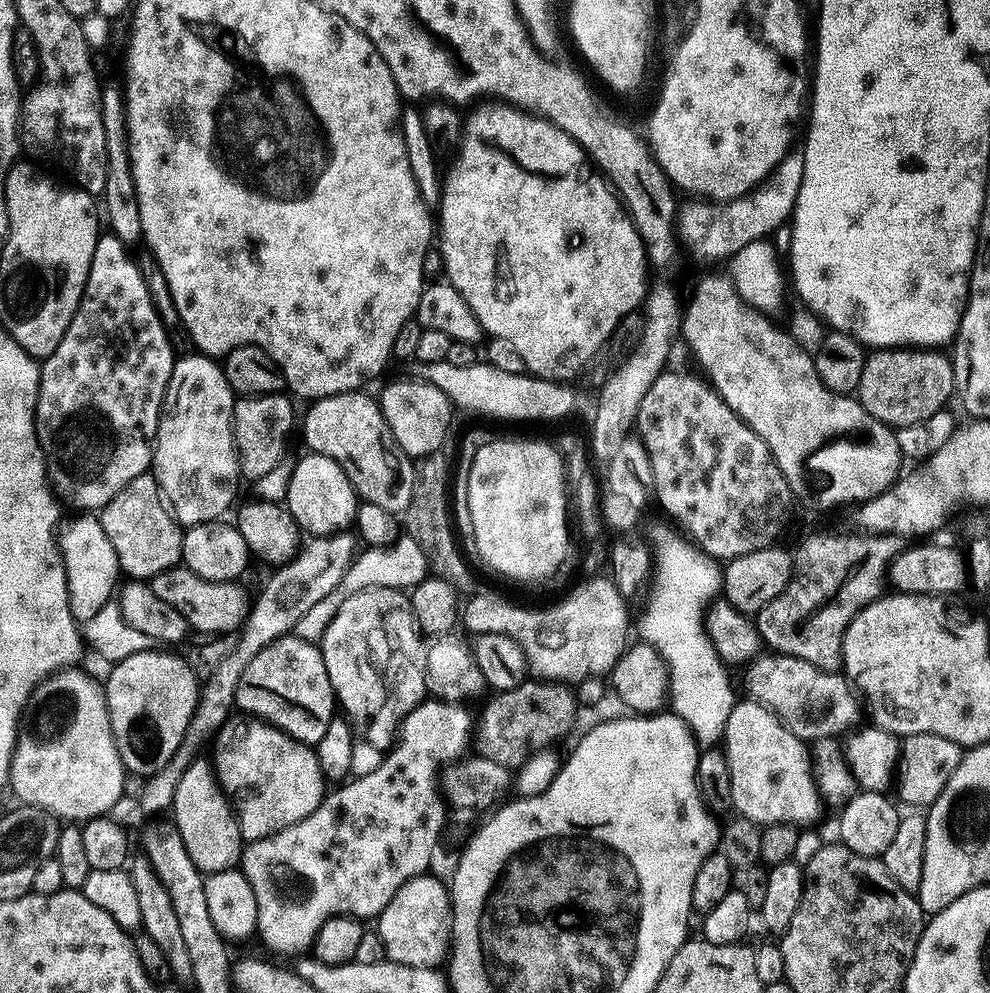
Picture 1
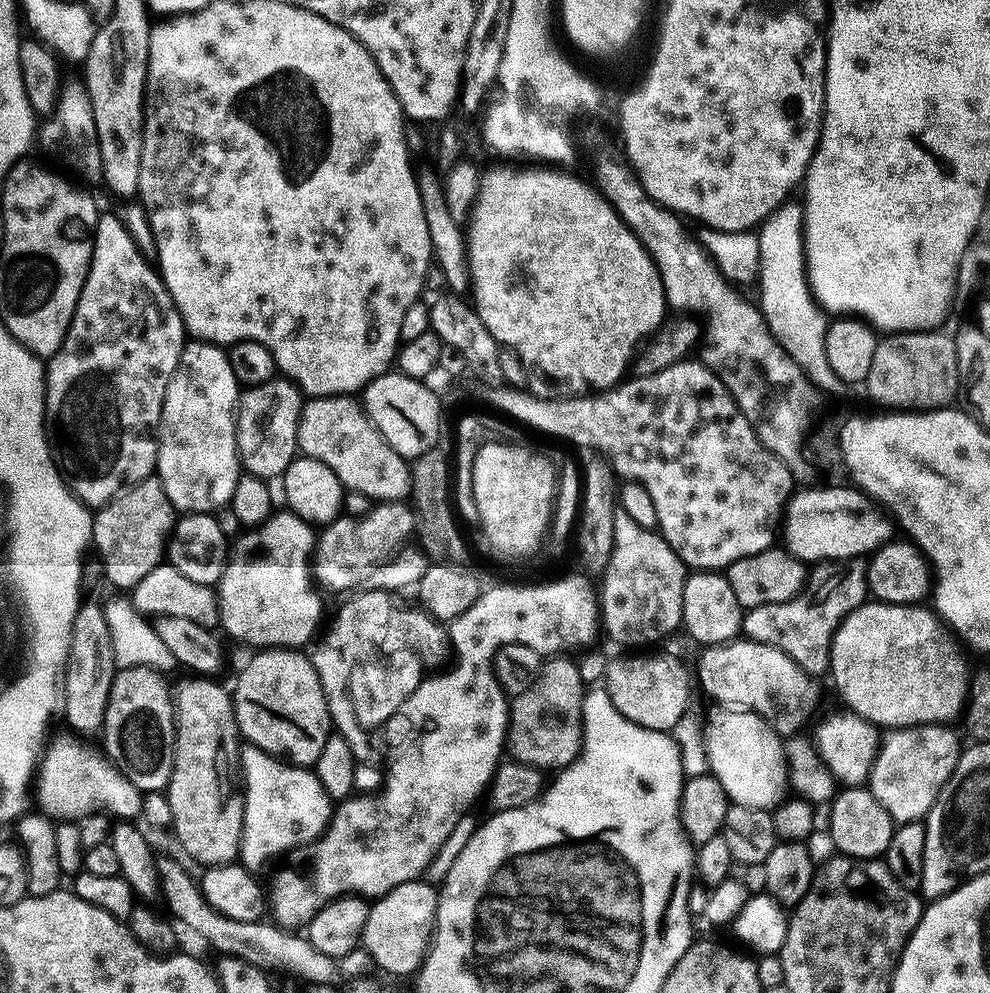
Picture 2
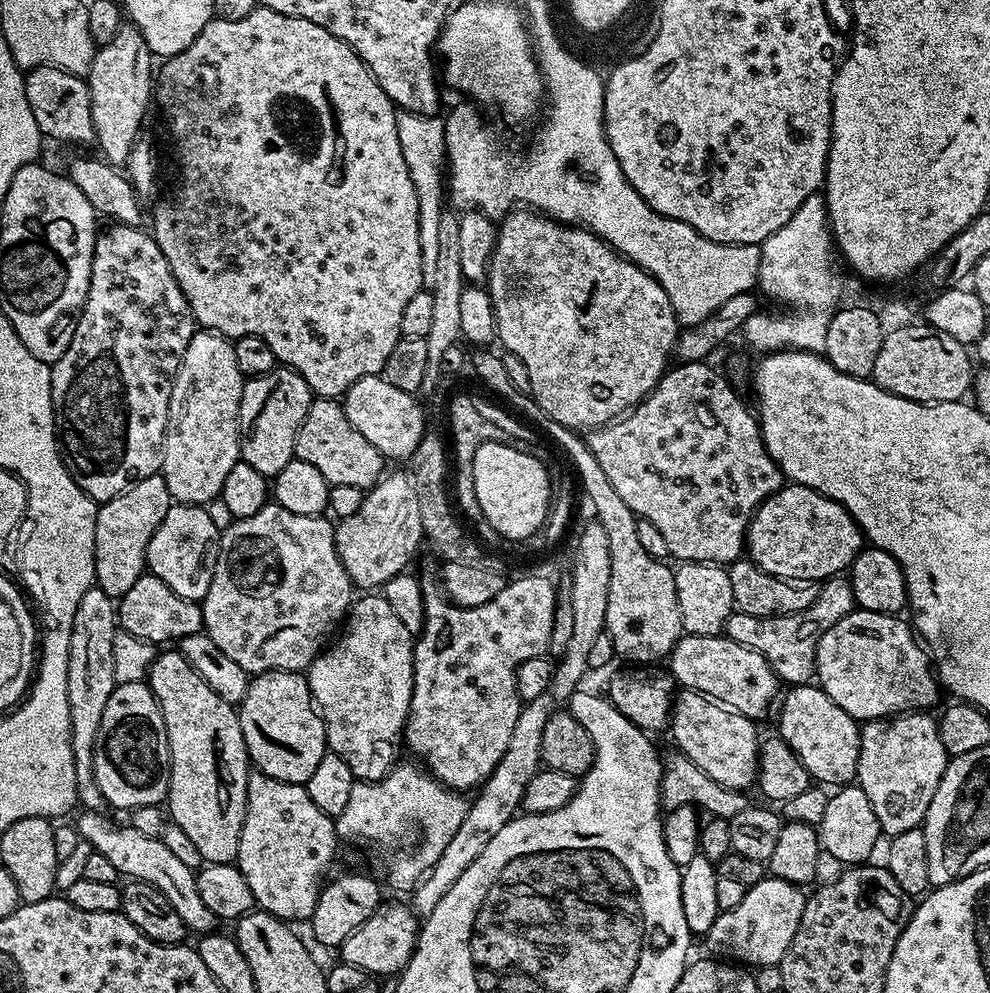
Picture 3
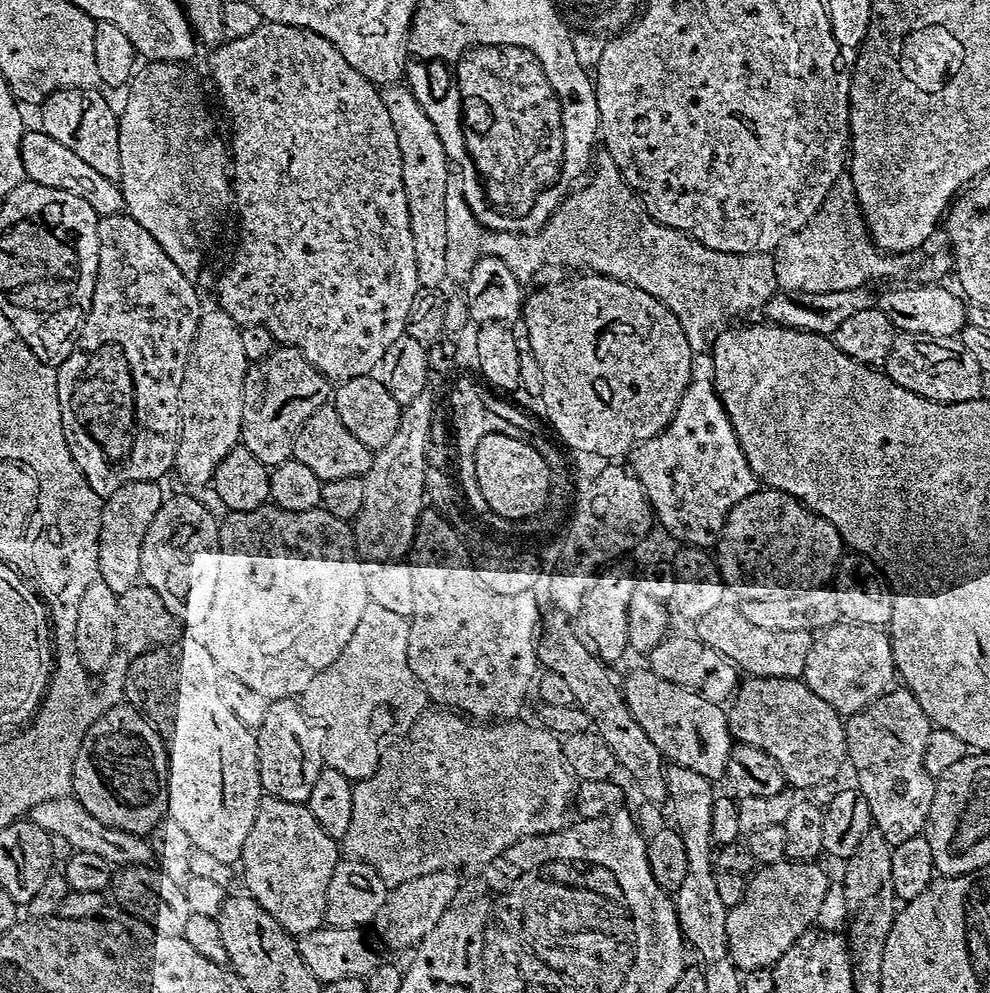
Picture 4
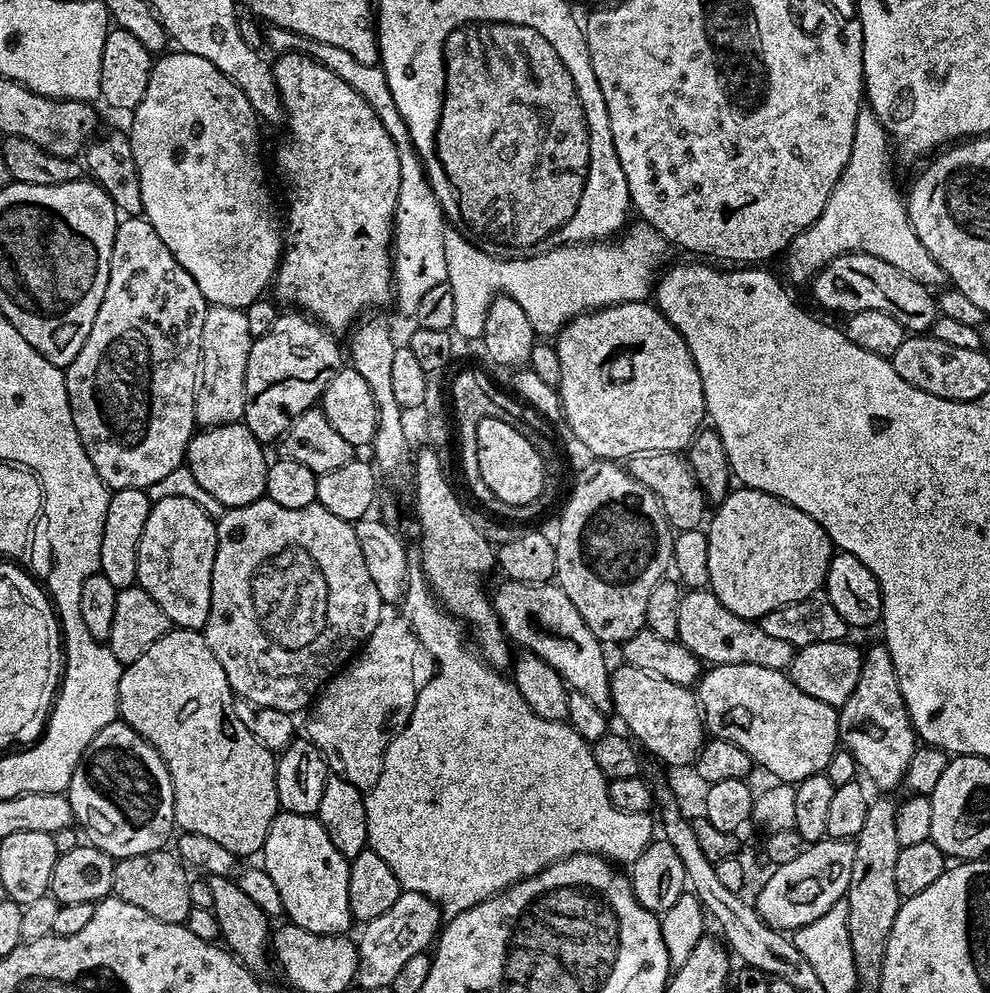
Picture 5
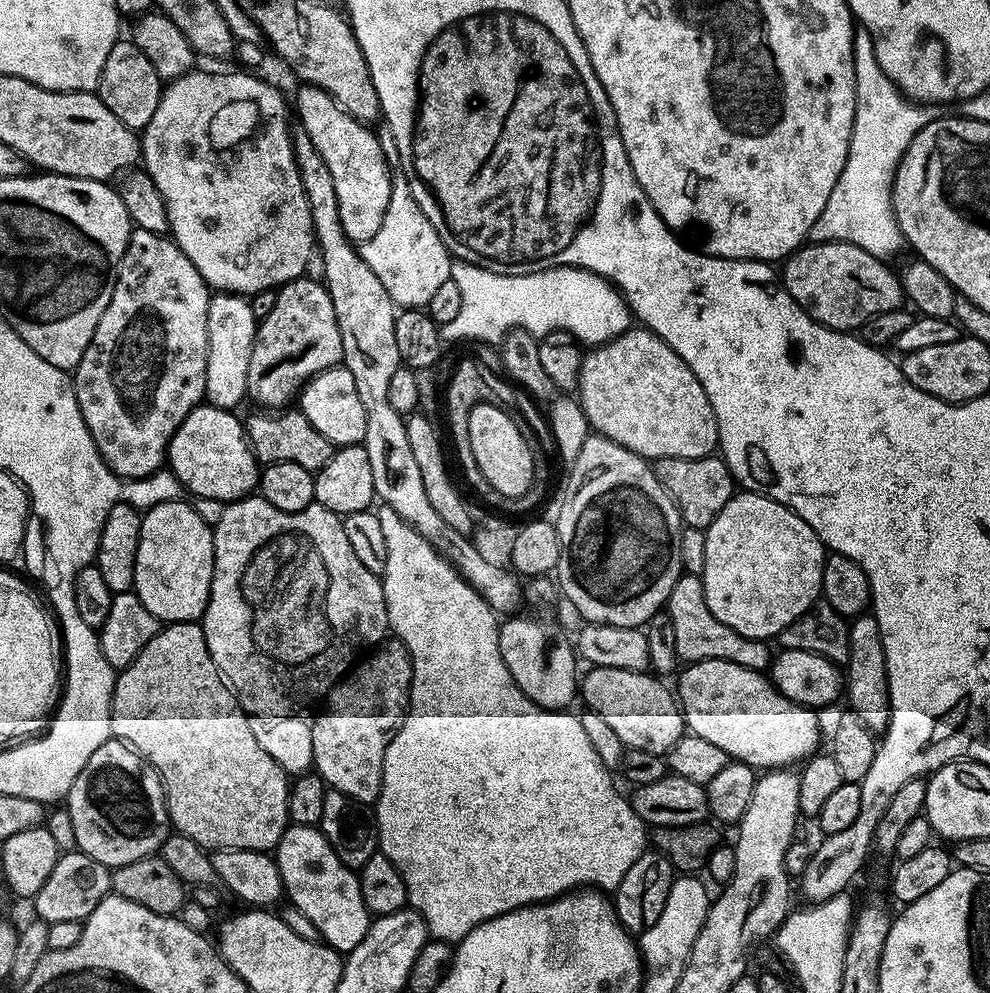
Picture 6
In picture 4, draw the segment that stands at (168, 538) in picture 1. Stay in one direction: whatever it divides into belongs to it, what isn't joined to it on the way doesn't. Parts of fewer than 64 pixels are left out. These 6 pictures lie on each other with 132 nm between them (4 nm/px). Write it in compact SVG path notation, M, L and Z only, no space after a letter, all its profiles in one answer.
M155 480L142 482L126 482L126 486L118 486L114 494L110 494L100 506L100 529L98 530L98 570L99 580L106 582L116 596L126 594L130 586L140 580L142 566L142 542L146 542L146 530L150 530L150 522L154 522L154 514L166 499L166 492Z

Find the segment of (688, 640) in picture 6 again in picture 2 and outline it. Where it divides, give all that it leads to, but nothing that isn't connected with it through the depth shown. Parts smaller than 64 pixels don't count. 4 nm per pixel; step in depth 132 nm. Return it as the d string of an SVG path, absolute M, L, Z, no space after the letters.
M863 559L829 560L815 565L807 573L804 587L792 600L749 608L744 614L743 635L759 644L772 644L782 650L802 670L823 677L832 662L832 639L841 622L869 599L868 565Z

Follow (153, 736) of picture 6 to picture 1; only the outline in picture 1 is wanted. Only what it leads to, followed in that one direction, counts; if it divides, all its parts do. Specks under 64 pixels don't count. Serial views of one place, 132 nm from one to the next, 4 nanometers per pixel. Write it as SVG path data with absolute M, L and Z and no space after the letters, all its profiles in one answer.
M195 759L179 779L170 812L176 815L174 823L186 846L186 854L190 854L200 873L221 872L241 863L240 821L224 789L216 783L213 765L207 759Z

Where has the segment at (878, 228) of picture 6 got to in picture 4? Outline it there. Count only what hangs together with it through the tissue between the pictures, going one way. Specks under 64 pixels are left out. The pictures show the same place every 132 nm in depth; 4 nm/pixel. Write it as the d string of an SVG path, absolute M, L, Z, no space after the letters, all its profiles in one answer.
M845 174L837 178L834 186L830 186L830 194L822 202L822 206L794 234L782 238L774 253L774 274L776 275L777 289L786 292L852 290L854 287L867 285L868 280L880 280L883 276L902 276L911 273L917 264L917 257L911 252L890 253L876 247L871 236L868 235L868 227L864 221L864 215L856 201L856 191L852 185L851 175Z

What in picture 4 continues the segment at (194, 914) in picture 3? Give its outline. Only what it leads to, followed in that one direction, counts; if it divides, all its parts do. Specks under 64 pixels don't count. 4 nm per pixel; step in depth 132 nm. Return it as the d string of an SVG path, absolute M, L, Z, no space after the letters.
M72 794L62 798L49 798L47 802L38 802L38 806L28 811L26 818L34 822L34 826L42 826L42 830L46 830L49 836L66 838L73 852L98 854L98 858L105 859L116 868L149 864L154 858L152 845L145 837L108 827L106 822L98 822L98 818L94 818L94 814L90 814L90 810L86 810L86 806L82 806L82 802L78 802Z

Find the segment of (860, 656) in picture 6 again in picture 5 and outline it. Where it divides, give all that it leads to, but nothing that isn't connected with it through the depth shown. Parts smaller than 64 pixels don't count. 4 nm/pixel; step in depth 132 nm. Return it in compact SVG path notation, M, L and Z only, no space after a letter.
M876 642L869 652L863 653L864 665L858 674L858 682L839 708L840 744L856 760L857 769L864 772L880 787L892 790L903 781L910 766L910 758L918 747L918 737L912 728L912 719L906 710L902 690L898 686L898 674L894 662L883 642Z

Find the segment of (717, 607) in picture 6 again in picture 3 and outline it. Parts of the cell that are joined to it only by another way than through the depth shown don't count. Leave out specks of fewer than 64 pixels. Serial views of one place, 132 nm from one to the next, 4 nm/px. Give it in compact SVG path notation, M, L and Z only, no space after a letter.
M788 482L781 487L780 491L766 497L756 509L756 513L752 515L752 520L748 523L746 552L752 563L771 576L777 576L783 580L823 582L851 569L854 558L865 544L864 533L841 504L806 486Z

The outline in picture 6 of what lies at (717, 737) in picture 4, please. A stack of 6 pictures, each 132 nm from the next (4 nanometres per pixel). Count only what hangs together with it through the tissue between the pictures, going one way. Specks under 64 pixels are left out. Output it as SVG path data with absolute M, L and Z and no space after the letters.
M595 666L583 673L578 692L586 703L587 711L597 712L608 723L614 734L622 738L625 749L650 750L664 756L686 734L684 713L681 712L673 689L663 684L663 679L648 672L614 670Z

